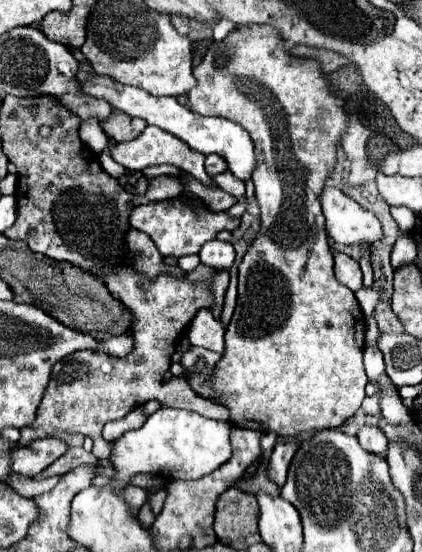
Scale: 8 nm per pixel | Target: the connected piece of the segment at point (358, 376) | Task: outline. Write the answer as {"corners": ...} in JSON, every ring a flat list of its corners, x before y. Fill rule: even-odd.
{"corners":[[237,26,223,42,213,42,209,46,203,62,193,70,193,76,197,78,197,86,187,94,187,98,189,98,189,108,197,114,221,116,221,118,241,124,251,134,251,138,255,142,255,154,257,154,257,162,259,162,257,170,253,172,253,182,255,182,255,198,257,198,257,204,261,210,261,214,259,214,261,226,255,234,255,240,251,242,249,250,245,252,245,256,239,264,237,308,235,308,231,324,227,326,227,332,225,332,225,354,217,362,213,376,209,378,209,386,215,388,211,400,229,410,229,422,233,426,275,432,281,438,293,438,301,432,341,426,347,418,355,416,355,412,359,410,359,406,365,398,365,386,369,380,367,380,367,374,363,368,365,316,359,308,355,294,335,280,333,254,331,254,331,248,327,242,327,232,325,232,325,218,321,214,321,204,317,200,327,176,331,174,331,170,337,162,335,146,347,128,347,114,341,106,337,106,337,98,329,92,329,80,321,74,321,68,317,66,317,62,309,60,309,58,293,58,285,48,279,48,279,46,283,46,283,40,271,26]]}

